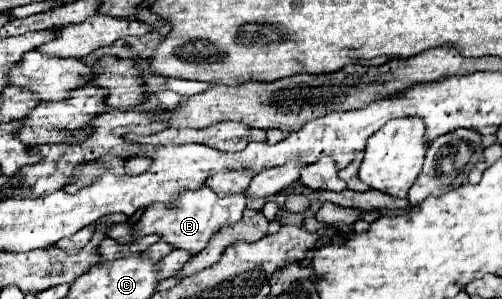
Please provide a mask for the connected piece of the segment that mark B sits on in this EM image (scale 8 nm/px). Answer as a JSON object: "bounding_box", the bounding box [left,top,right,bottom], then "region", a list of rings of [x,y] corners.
{"bounding_box":[132,186,246,256],"region":[[[202,186],[198,190],[188,190],[180,194],[176,208],[148,208],[142,218],[134,224],[134,236],[132,242],[138,242],[140,238],[148,234],[160,236],[162,242],[170,244],[172,248],[186,250],[188,254],[196,256],[208,240],[224,226],[232,226],[242,218],[242,212],[246,208],[244,194],[228,194],[220,198],[212,188]]]}

